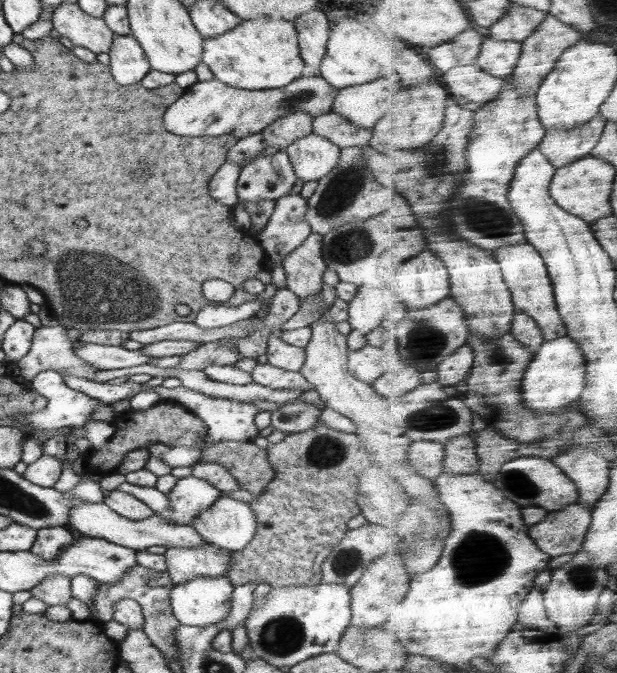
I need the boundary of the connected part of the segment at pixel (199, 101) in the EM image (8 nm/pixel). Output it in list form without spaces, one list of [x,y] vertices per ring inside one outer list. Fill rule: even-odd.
[[[301,76],[286,86],[259,91],[231,87],[216,79],[207,80],[186,88],[183,95],[166,110],[163,121],[166,131],[179,136],[231,135],[238,140],[261,134],[268,124],[296,112],[306,112],[312,118],[330,113],[336,95],[337,88],[317,76]]]

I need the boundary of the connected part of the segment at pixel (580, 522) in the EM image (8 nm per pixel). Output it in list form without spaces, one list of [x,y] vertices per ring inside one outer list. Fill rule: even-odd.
[[[578,502],[564,511],[552,511],[546,520],[531,527],[531,537],[553,557],[573,557],[584,549],[593,510],[594,507]]]

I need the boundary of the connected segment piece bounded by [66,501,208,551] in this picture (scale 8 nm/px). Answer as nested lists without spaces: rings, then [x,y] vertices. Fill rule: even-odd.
[[[104,501],[76,503],[75,507],[71,508],[66,526],[81,532],[83,536],[106,540],[135,551],[147,549],[149,546],[196,548],[208,543],[190,525],[179,525],[158,515],[144,520],[130,520],[113,511]]]

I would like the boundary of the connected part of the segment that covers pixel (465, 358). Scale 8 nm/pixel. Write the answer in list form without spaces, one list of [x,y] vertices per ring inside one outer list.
[[[470,344],[459,348],[438,367],[439,382],[454,391],[456,385],[463,388],[466,379],[472,376],[474,361],[475,349]]]

